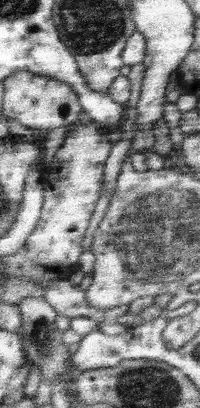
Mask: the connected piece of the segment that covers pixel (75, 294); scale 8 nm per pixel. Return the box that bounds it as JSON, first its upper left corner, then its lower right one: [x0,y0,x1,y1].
[44,280,129,321]

